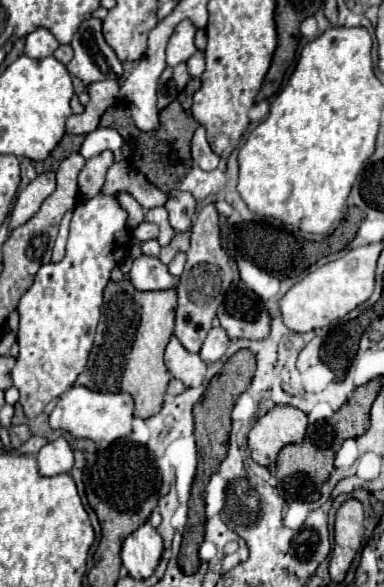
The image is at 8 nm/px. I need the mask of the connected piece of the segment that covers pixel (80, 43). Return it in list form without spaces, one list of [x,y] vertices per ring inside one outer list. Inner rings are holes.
[[[90,18],[80,24],[72,40],[74,58],[66,66],[70,74],[80,78],[86,86],[98,80],[120,78],[122,62],[102,36],[102,20]]]

